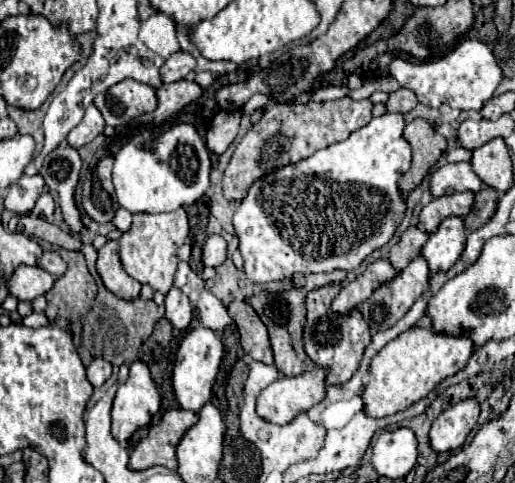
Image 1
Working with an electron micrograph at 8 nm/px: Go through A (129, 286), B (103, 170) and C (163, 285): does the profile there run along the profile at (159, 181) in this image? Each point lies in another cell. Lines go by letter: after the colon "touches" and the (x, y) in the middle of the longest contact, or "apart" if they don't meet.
A: apart
B: touches (111, 176)
C: touches (159, 212)

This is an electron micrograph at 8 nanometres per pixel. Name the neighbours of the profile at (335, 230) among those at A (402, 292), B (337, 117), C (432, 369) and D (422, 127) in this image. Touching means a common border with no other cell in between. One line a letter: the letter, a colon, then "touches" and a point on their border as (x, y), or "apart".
A: apart
B: touches (300, 160)
C: apart
D: touches (410, 162)

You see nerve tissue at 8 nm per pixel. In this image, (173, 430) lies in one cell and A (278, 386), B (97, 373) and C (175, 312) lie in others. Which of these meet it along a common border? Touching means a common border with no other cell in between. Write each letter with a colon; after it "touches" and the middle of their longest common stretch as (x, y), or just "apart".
A: apart
B: apart
C: apart

